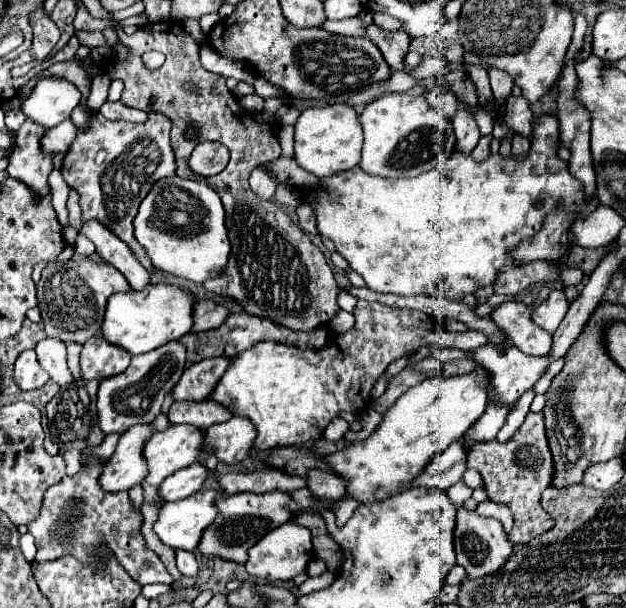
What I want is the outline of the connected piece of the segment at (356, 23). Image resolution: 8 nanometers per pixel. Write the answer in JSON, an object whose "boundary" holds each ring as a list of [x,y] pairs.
{"boundary":[[[355,16],[355,18],[347,18],[347,20],[341,20],[341,22],[327,20],[327,22],[325,22],[325,30],[329,30],[331,34],[341,34],[341,36],[369,38],[369,36],[367,36],[367,26],[363,24],[363,20],[361,20],[359,16]]]}

